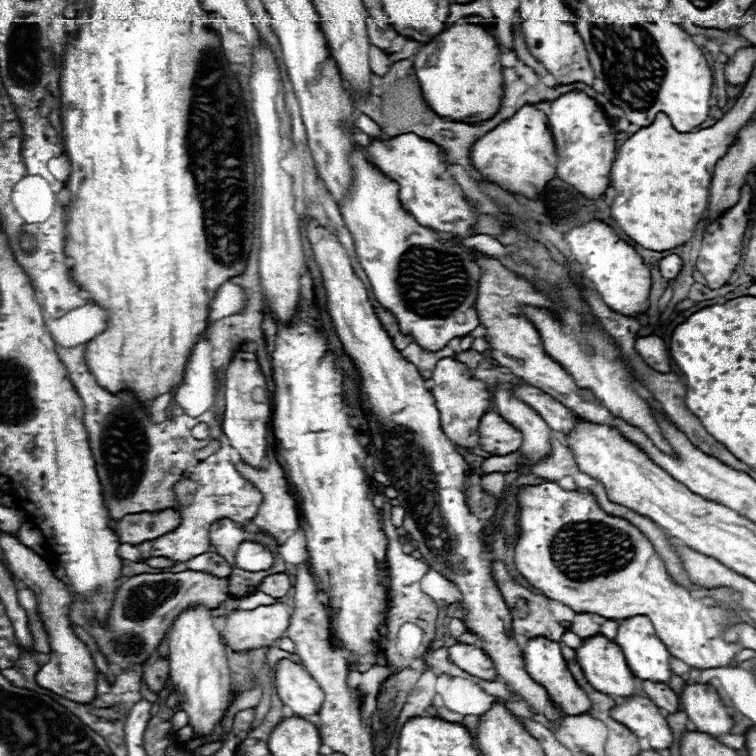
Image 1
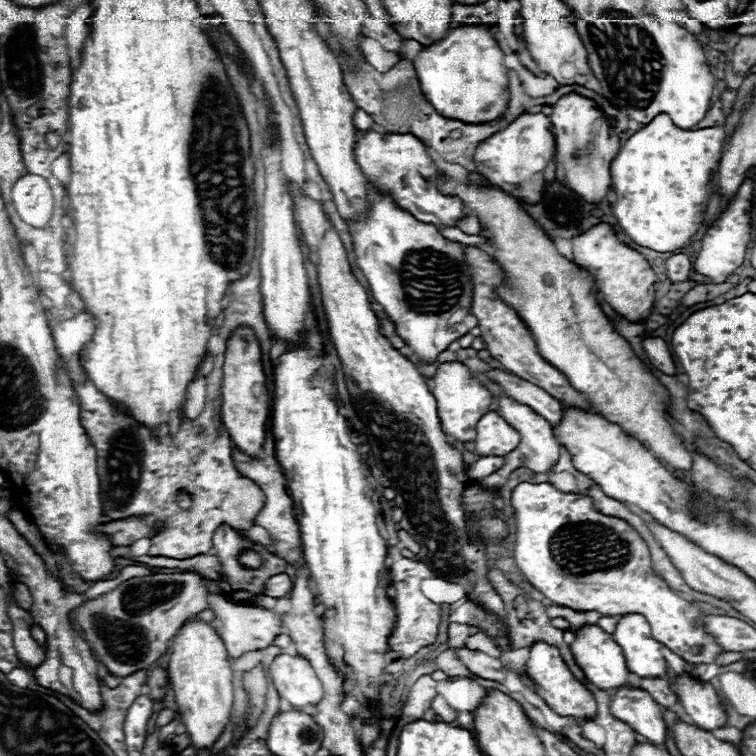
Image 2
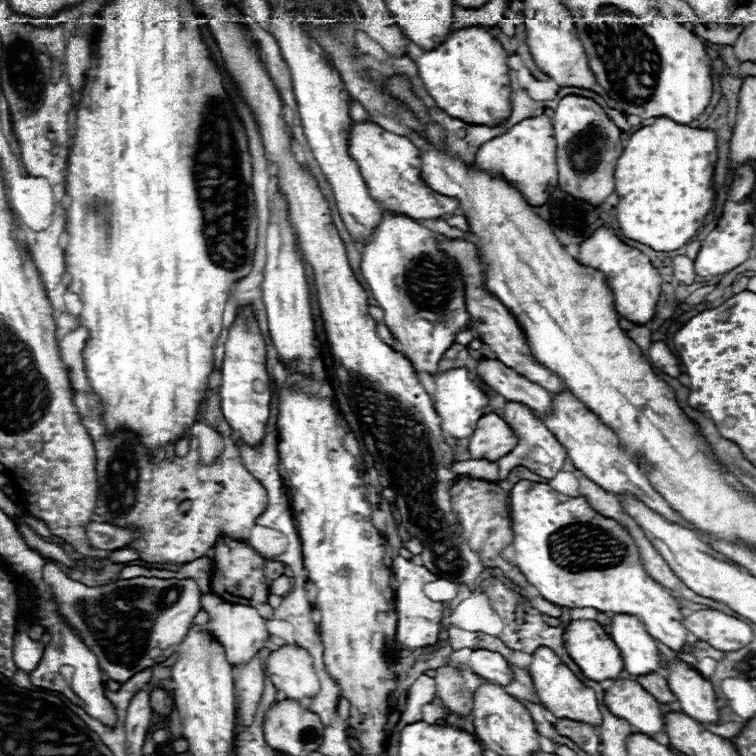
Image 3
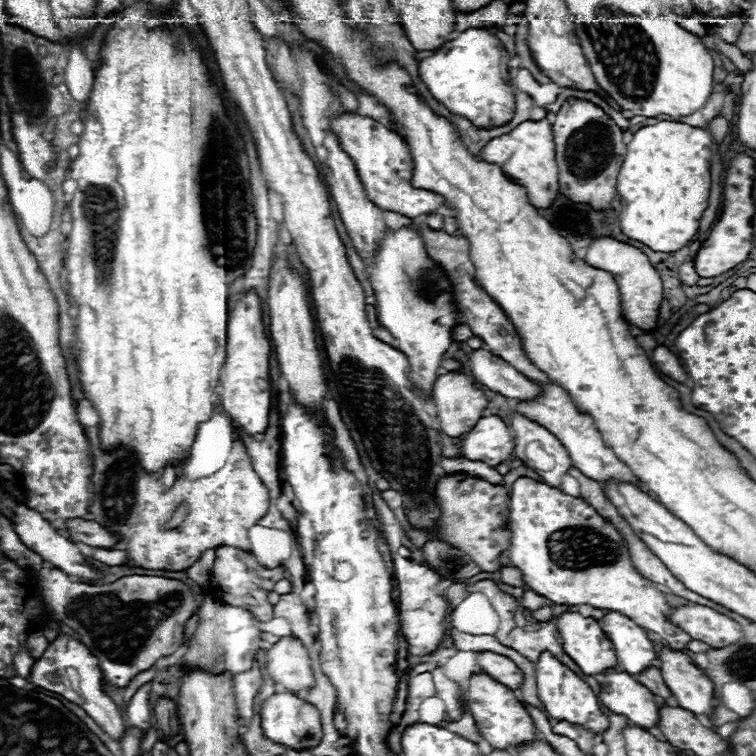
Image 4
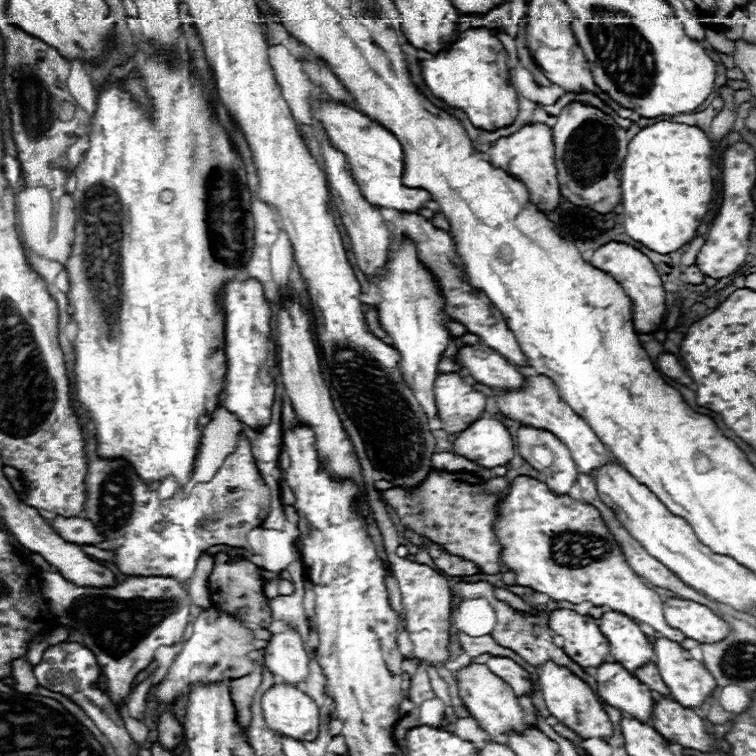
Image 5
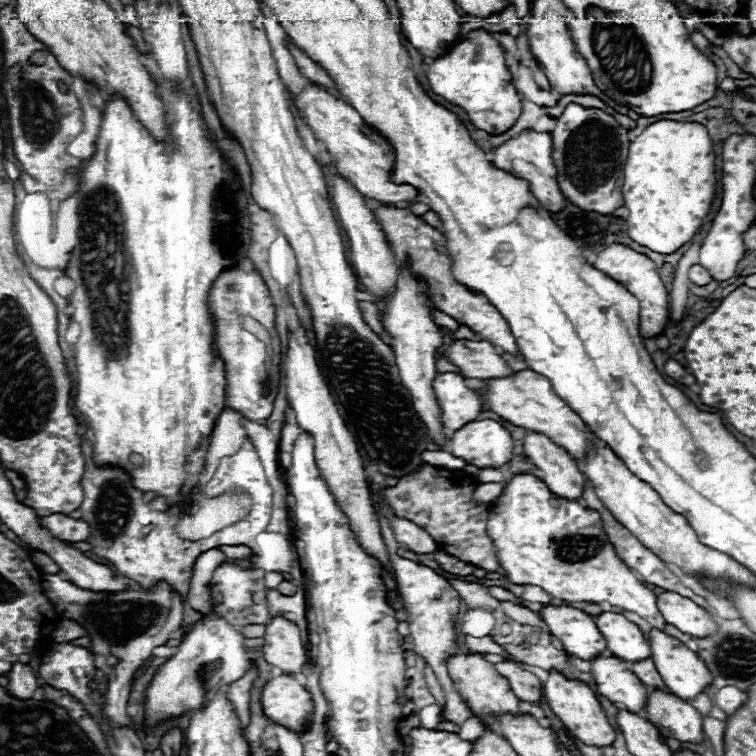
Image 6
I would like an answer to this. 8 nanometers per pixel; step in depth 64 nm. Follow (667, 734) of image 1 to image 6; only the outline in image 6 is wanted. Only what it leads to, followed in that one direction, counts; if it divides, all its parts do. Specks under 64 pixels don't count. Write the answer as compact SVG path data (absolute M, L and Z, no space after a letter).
M596 658L592 660L592 676L596 680L596 690L612 704L640 714L648 700L648 688L636 680L636 674L624 664L624 660L610 658Z

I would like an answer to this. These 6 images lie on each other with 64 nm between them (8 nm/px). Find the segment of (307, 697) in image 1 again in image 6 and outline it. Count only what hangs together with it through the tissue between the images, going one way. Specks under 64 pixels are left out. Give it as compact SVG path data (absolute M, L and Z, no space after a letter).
M282 616L272 618L266 628L266 644L262 648L264 660L278 668L282 674L296 676L306 664L306 650L300 640L300 630L296 624Z

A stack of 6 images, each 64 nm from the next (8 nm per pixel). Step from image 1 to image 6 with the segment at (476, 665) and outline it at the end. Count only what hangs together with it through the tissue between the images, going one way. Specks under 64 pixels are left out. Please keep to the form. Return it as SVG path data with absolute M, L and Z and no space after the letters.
M504 660L504 662L496 662L494 664L496 672L500 676L504 676L510 682L512 692L520 698L520 700L528 700L528 702L538 702L542 696L542 682L528 670L524 670L522 666L518 666L512 660Z

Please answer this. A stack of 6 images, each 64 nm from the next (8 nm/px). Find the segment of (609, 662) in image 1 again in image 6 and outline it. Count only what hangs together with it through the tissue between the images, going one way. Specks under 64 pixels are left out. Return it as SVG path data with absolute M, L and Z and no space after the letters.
M546 606L542 618L568 654L590 662L606 652L606 640L586 612L570 606Z

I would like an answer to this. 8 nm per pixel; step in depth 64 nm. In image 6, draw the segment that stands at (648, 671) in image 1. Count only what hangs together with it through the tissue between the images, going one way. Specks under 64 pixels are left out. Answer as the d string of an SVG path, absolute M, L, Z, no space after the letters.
M602 612L594 618L598 630L606 638L606 648L612 656L634 664L652 656L652 648L640 628L630 622L624 614Z

